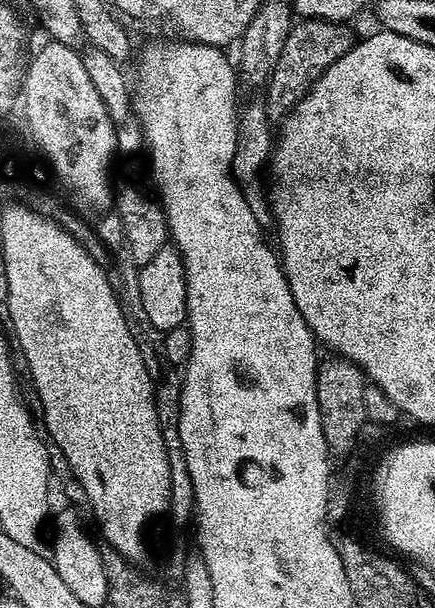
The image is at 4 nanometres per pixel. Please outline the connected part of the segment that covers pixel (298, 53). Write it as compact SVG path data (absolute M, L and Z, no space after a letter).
M301 18L293 26L266 83L266 90L268 89L266 115L269 120L283 121L316 84L316 79L322 77L322 73L326 73L326 69L330 69L330 65L334 65L338 57L342 57L350 50L354 45L350 28L351 26L334 21L305 18Z

